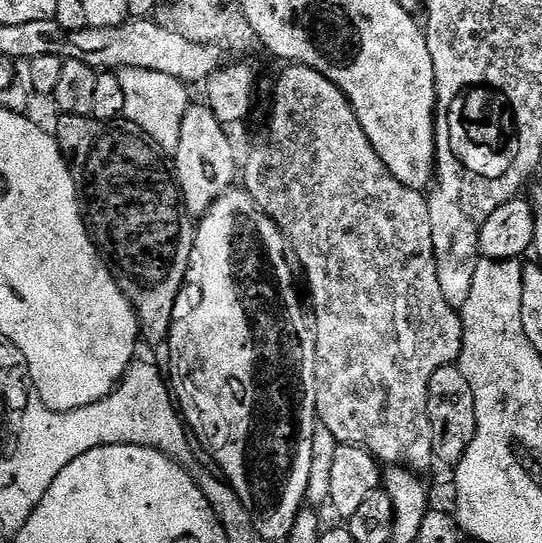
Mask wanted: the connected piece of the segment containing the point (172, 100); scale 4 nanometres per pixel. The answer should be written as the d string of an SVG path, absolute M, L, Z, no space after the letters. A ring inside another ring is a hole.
M125 67L119 72L122 81L122 93L126 97L123 118L129 123L136 123L159 145L161 151L174 153L178 149L178 139L182 137L182 121L190 106L189 88L166 73L150 69Z

